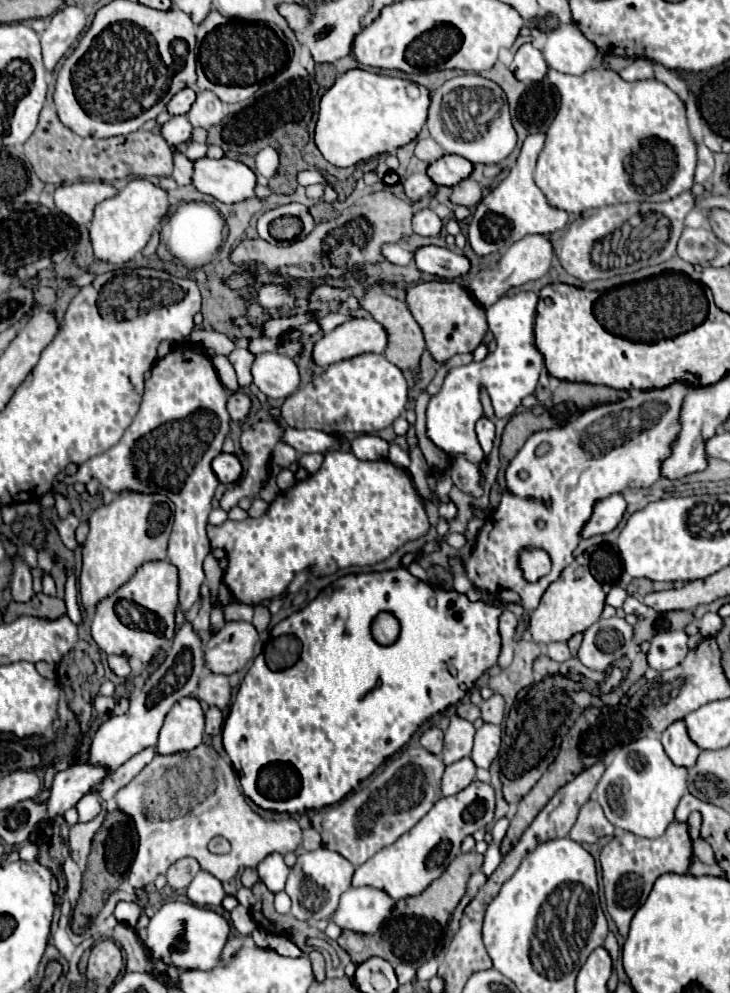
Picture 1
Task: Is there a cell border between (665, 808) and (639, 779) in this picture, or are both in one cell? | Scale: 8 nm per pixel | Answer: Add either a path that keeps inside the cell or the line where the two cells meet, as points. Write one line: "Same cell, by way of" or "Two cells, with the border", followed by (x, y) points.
Same cell, by way of (653, 791)

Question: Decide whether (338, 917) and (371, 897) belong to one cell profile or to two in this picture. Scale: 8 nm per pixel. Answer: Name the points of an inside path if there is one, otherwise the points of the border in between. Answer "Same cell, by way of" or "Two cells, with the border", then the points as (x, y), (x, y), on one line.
Same cell, by way of (353, 901)

